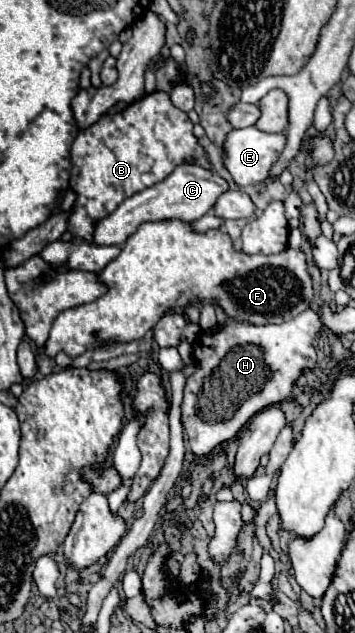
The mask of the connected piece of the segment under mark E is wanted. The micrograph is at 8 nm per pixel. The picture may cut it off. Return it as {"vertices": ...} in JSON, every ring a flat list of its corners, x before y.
{"vertices":[[257,127,235,129,227,135,227,141,225,141,225,167,233,175,233,181,241,187,265,181,269,177,271,167,277,163,285,143,287,143,285,133,265,133,265,131,259,131]]}

